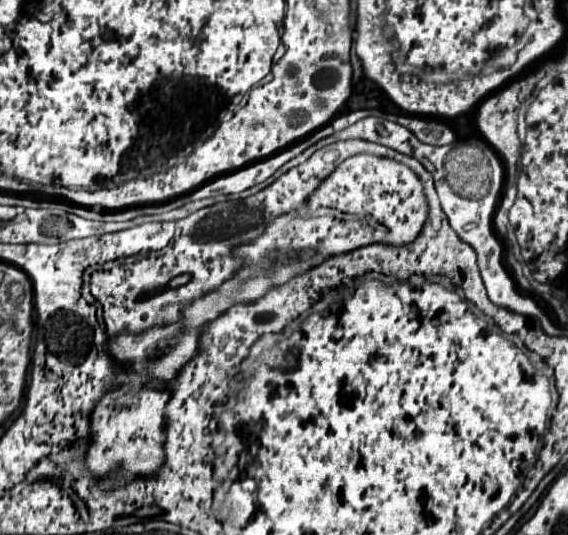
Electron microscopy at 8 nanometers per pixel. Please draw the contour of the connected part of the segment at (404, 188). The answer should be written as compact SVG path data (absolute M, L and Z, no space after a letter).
M358 153L346 159L334 169L330 179L324 179L316 187L302 207L274 219L274 223L266 225L262 235L234 247L234 257L242 261L238 271L222 283L222 287L208 291L194 299L194 303L186 305L178 323L110 339L106 351L114 355L114 361L122 371L116 375L118 387L114 387L110 395L104 395L90 413L90 447L86 449L86 469L90 475L100 481L110 481L110 487L116 489L160 470L165 461L164 407L166 399L170 399L170 391L164 387L150 387L150 379L174 383L178 371L200 351L200 337L206 323L224 315L224 311L236 303L248 304L258 300L272 287L288 283L334 255L344 255L373 243L392 247L408 245L420 235L426 219L428 201L424 187L410 167L370 153Z

